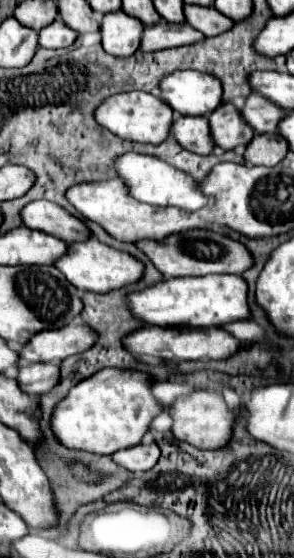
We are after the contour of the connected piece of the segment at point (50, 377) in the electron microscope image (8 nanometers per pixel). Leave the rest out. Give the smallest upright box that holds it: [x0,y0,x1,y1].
[17,363,59,397]

